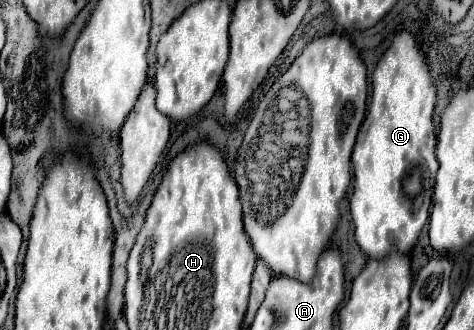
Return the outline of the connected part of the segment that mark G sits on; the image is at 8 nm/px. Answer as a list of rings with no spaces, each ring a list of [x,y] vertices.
[[[400,31],[394,35],[388,51],[380,57],[372,73],[372,101],[366,119],[358,131],[358,139],[352,153],[354,193],[350,197],[350,215],[354,221],[354,237],[360,249],[372,259],[386,257],[392,247],[396,247],[402,253],[410,253],[428,219],[432,183],[438,171],[438,163],[434,157],[434,145],[436,145],[436,129],[432,123],[434,107],[436,107],[436,87],[432,83],[426,59],[420,53],[414,37],[408,31]]]

